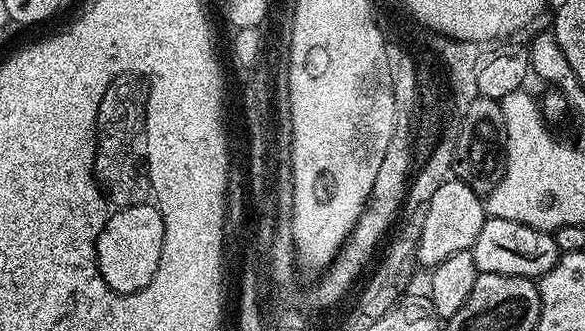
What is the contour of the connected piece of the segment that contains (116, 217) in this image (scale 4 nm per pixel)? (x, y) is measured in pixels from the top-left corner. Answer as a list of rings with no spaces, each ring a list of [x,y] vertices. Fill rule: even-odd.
[[[142,203],[118,210],[115,208],[97,238],[98,268],[108,287],[121,295],[134,295],[147,288],[159,269],[167,236],[164,215],[155,204]]]

